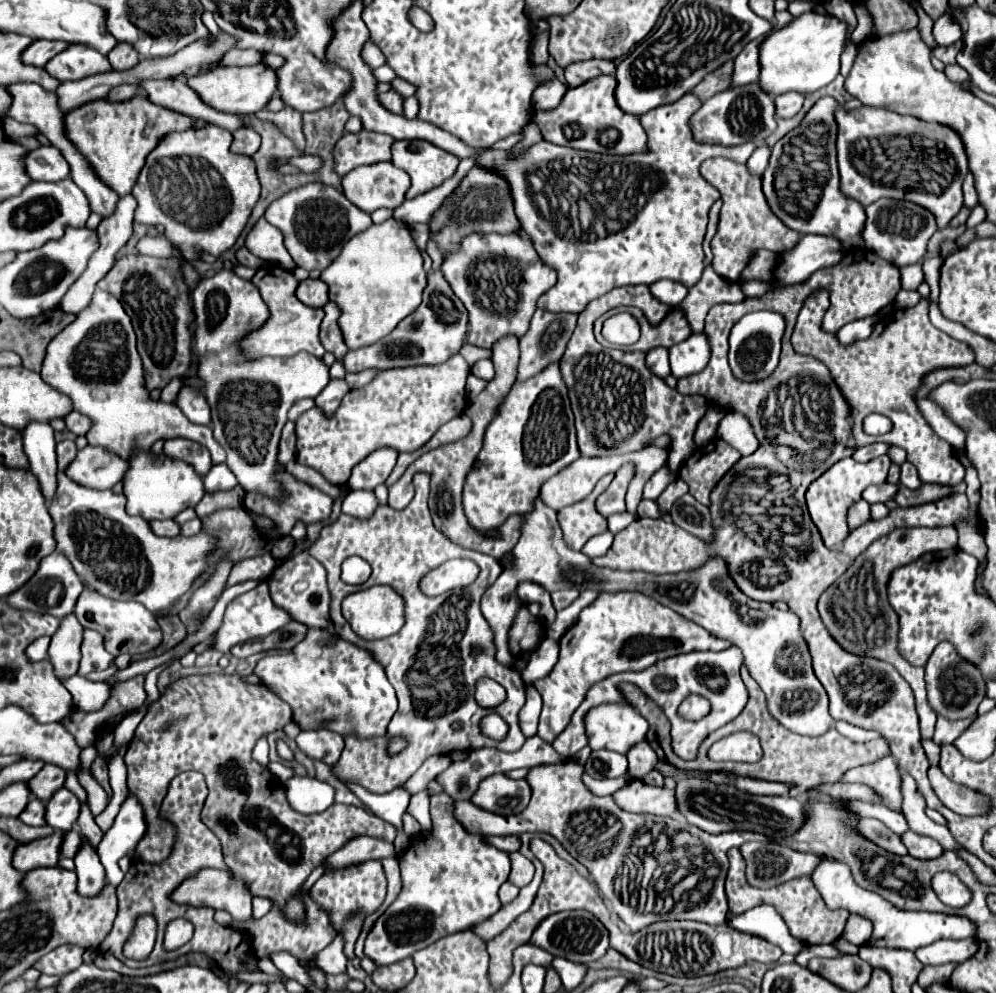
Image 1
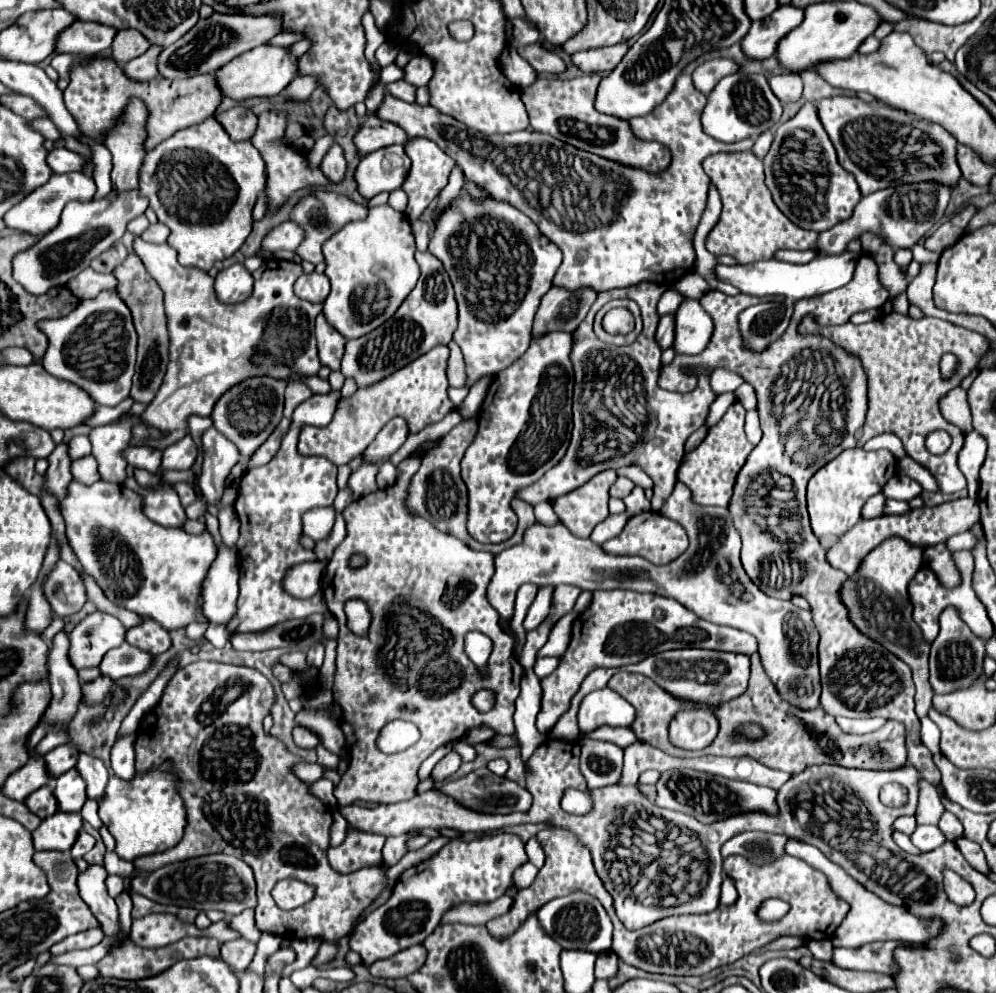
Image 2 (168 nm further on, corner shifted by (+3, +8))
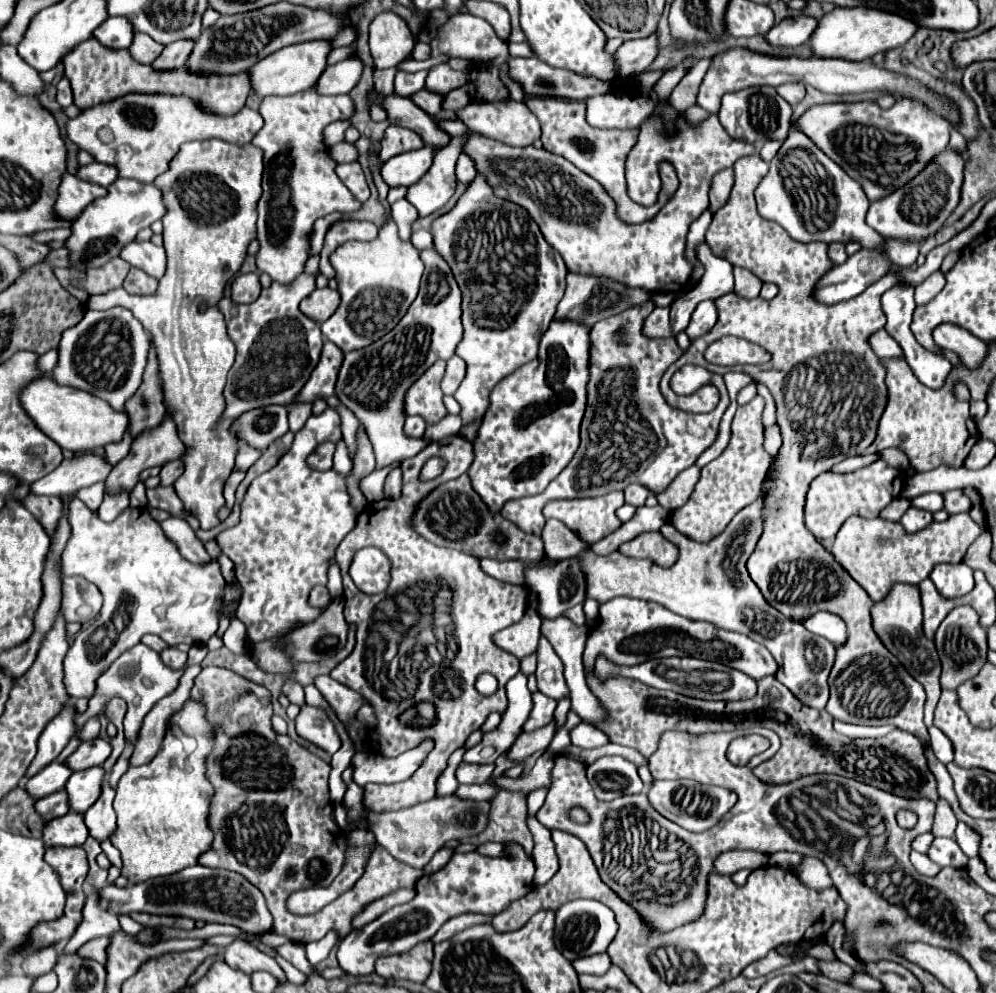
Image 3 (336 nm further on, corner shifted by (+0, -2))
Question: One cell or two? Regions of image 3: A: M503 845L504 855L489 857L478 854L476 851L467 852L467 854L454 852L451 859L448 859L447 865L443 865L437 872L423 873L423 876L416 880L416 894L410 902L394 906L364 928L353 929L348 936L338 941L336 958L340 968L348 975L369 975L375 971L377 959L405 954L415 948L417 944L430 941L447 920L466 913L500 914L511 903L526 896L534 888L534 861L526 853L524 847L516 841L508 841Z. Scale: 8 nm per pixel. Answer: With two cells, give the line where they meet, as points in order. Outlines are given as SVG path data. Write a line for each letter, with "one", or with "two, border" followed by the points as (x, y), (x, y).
A: one

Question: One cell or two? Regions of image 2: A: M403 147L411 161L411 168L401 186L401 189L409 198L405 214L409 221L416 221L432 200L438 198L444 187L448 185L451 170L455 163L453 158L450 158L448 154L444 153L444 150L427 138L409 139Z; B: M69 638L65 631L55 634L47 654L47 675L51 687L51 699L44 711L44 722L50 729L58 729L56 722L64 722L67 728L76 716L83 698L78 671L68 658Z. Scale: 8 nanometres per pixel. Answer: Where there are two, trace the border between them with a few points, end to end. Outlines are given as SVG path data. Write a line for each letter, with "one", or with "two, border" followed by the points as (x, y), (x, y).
A: one
B: one

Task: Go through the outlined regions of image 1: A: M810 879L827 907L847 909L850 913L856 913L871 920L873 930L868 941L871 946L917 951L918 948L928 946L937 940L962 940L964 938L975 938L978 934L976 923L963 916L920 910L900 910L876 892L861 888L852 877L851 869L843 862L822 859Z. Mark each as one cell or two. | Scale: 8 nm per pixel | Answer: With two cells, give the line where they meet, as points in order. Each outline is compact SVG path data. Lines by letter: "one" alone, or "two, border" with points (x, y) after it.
A: one

